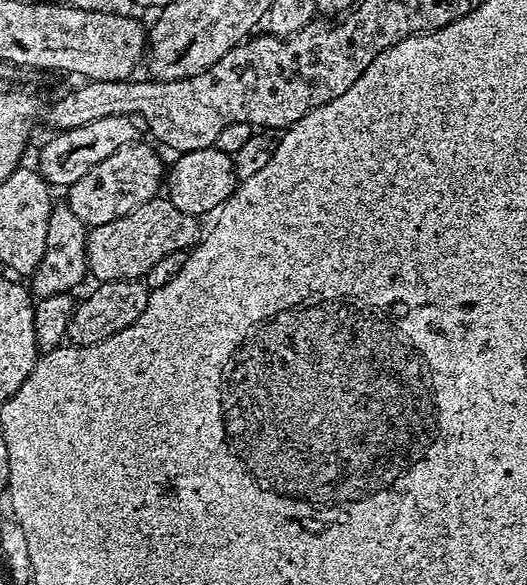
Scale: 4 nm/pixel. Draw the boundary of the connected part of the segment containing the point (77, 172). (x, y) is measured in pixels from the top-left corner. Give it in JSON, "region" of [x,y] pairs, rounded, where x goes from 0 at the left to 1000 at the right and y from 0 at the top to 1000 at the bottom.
{"region":[[[233,195],[231,198],[201,198],[194,205],[178,205],[173,212],[156,212],[156,219],[116,222],[97,231],[101,236],[76,256],[76,299],[93,320],[127,321],[139,318],[178,280],[194,280],[201,267],[216,267],[224,253],[249,243],[264,243],[269,236],[269,215],[256,200]]]}

